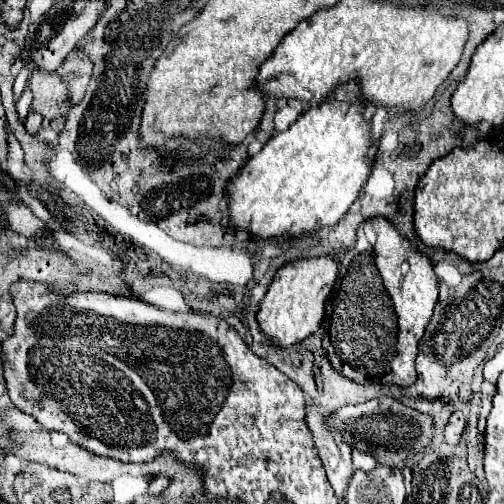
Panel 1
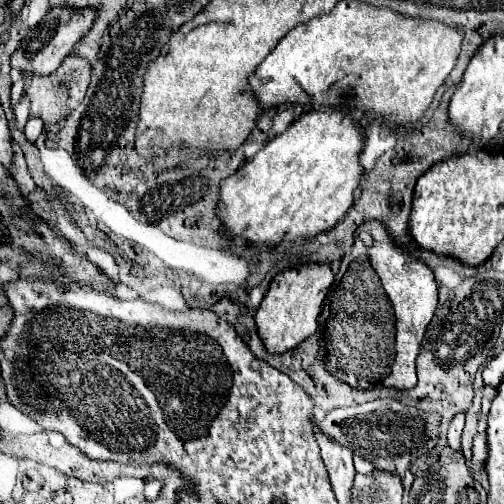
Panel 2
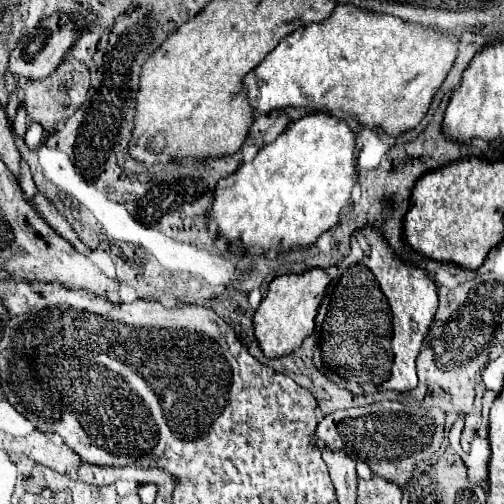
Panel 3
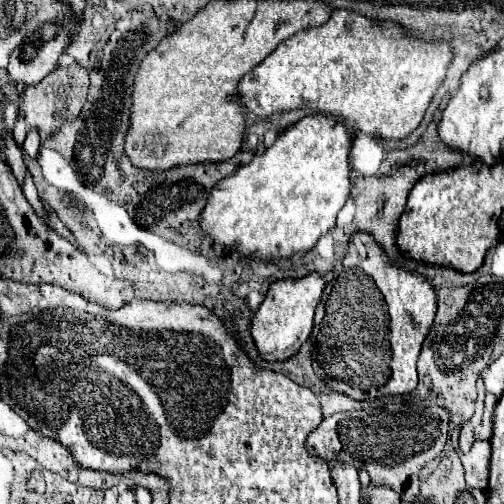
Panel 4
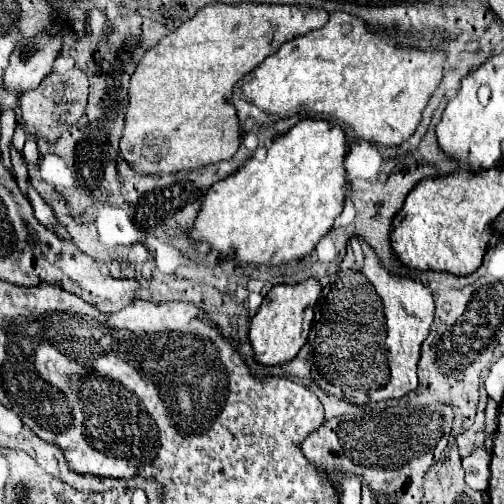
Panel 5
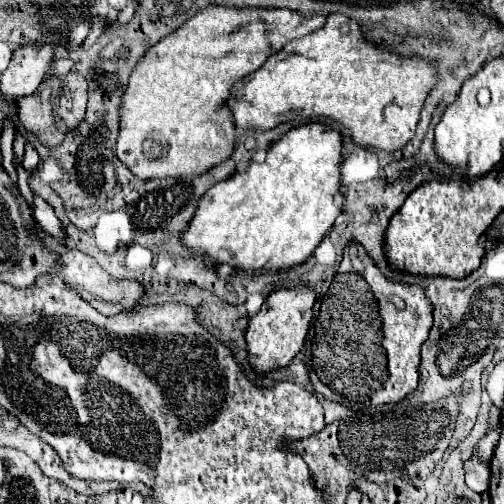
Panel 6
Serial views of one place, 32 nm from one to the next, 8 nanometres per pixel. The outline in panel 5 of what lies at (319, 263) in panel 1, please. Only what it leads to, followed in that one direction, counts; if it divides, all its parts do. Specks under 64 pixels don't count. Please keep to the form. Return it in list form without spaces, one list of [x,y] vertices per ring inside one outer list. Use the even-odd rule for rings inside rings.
[[[306,280],[296,286],[280,284],[268,292],[258,314],[250,320],[250,332],[248,332],[254,360],[258,364],[282,366],[282,364],[290,362],[300,352],[300,348],[304,346],[308,332],[310,332],[310,324],[314,318],[314,306],[318,302],[318,296],[320,296],[320,286],[316,280]]]

